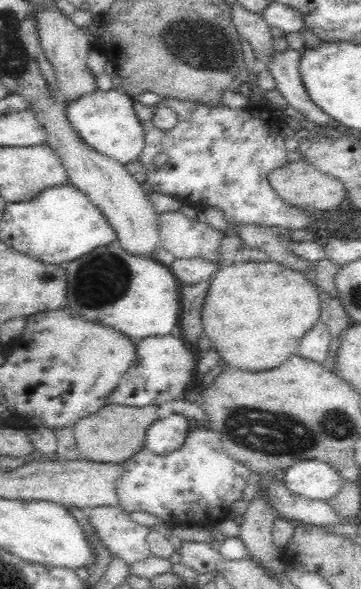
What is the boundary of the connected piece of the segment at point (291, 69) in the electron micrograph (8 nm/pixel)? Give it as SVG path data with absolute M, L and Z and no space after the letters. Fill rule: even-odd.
M298 50L274 52L273 56L267 59L269 64L265 65L264 69L271 74L275 81L275 89L284 97L288 107L296 109L319 127L341 129L340 125L329 118L328 114L322 113L310 100L300 77L300 58L301 52Z

